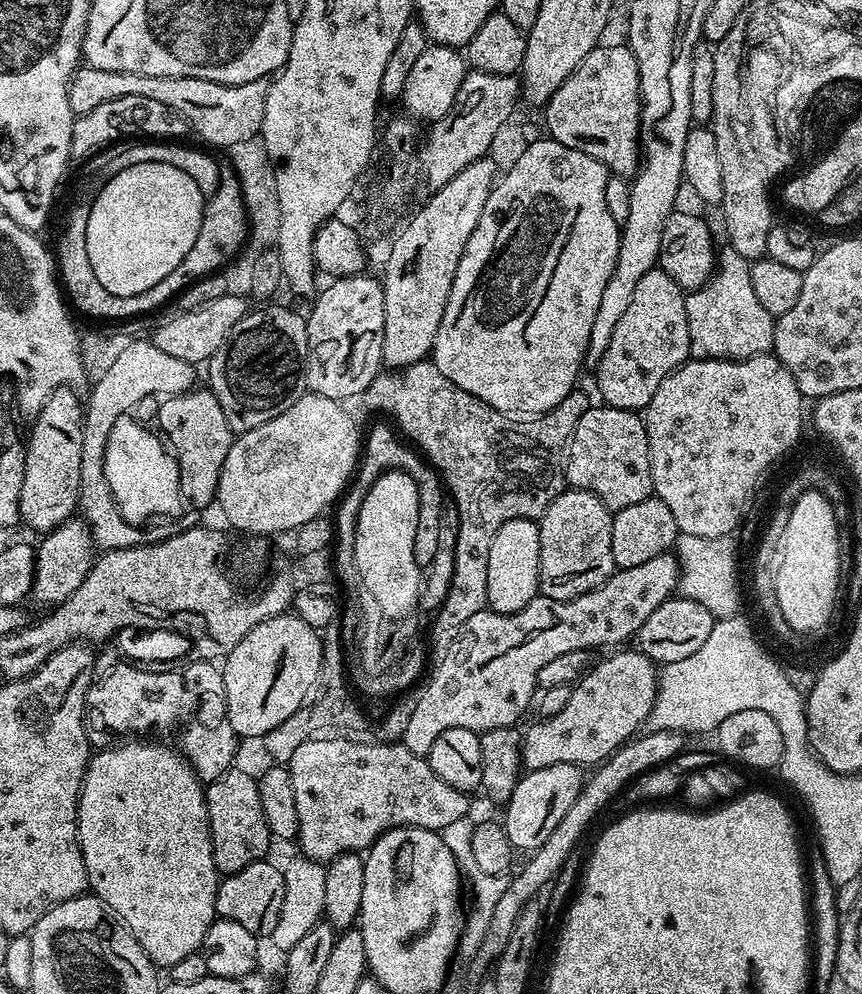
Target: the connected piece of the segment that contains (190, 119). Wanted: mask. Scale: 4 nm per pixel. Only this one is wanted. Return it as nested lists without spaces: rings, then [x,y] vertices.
[[[81,66],[68,83],[68,101],[73,117],[90,113],[96,106],[111,102],[116,98],[138,95],[154,98],[170,110],[174,110],[185,120],[189,129],[195,131],[208,144],[217,144],[228,150],[232,144],[251,140],[262,126],[266,110],[267,79],[245,84],[219,84],[202,78],[189,76],[151,76],[150,74],[126,74],[114,70],[98,70]]]

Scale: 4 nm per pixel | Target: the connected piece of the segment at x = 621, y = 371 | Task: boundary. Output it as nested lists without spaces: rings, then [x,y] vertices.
[[[658,266],[650,269],[634,289],[634,298],[630,301],[626,314],[622,314],[618,326],[614,326],[614,334],[610,334],[610,346],[606,346],[606,354],[602,354],[595,365],[596,388],[604,399],[601,401],[609,408],[647,408],[650,398],[654,398],[654,393],[658,391],[658,386],[662,386],[662,378],[666,378],[689,359],[688,347],[692,343],[694,337],[688,318],[685,289],[678,287],[674,278],[670,278],[670,274],[666,274]]]

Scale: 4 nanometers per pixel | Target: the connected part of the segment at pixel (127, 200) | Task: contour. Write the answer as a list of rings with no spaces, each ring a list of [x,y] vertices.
[[[150,161],[132,165],[102,184],[96,201],[88,209],[88,225],[84,231],[86,254],[94,275],[110,294],[115,296],[137,296],[150,286],[158,286],[166,274],[170,274],[186,258],[198,238],[203,220],[206,196],[198,183],[188,173],[162,161]]]

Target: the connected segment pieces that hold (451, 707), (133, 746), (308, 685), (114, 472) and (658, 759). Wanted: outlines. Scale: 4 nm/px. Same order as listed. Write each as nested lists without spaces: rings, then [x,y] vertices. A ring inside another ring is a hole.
[[[671,551],[658,554],[658,558],[650,558],[650,562],[641,562],[639,566],[633,568],[621,568],[612,573],[611,578],[602,586],[598,586],[594,590],[590,590],[586,594],[582,594],[573,600],[555,600],[549,596],[536,595],[529,604],[522,610],[518,610],[514,614],[498,614],[491,610],[485,610],[474,614],[474,618],[468,619],[459,632],[452,637],[448,648],[444,652],[444,657],[440,660],[440,665],[432,672],[432,677],[428,680],[428,685],[421,690],[420,696],[415,697],[413,712],[410,714],[410,722],[407,723],[405,734],[402,742],[406,746],[406,750],[410,750],[410,754],[415,756],[427,757],[430,746],[434,746],[434,738],[438,738],[438,734],[442,734],[442,730],[450,730],[454,726],[462,726],[466,730],[474,730],[475,732],[489,732],[494,729],[510,728],[517,723],[516,719],[523,714],[528,708],[528,703],[533,703],[534,697],[537,695],[538,689],[538,670],[542,670],[542,666],[546,666],[546,662],[551,662],[554,658],[559,658],[562,654],[570,654],[571,652],[584,652],[588,648],[604,648],[607,644],[616,644],[612,646],[620,646],[623,640],[631,641],[636,635],[636,631],[642,626],[642,622],[646,622],[646,618],[650,618],[650,614],[654,614],[654,610],[658,610],[658,606],[662,606],[662,602],[666,602],[677,591],[680,583],[680,567],[681,562]]]
[[[132,738],[127,742],[117,743],[115,746],[101,747],[97,751],[100,753],[97,756],[95,753],[89,759],[88,768],[84,771],[84,784],[80,788],[80,801],[76,807],[76,837],[82,850],[82,858],[86,862],[89,889],[107,908],[112,909],[123,920],[124,927],[132,931],[132,936],[140,943],[142,950],[152,959],[153,964],[167,970],[174,962],[182,962],[186,954],[194,954],[203,949],[206,930],[210,930],[213,920],[217,919],[216,891],[222,876],[214,866],[212,839],[208,825],[208,807],[204,801],[205,785],[197,776],[196,771],[188,765],[187,760],[175,748],[164,742],[147,744],[144,740],[147,739]]]
[[[295,614],[266,618],[254,626],[222,664],[228,717],[237,737],[262,738],[274,726],[286,722],[309,699],[321,662],[321,633]]]
[[[122,417],[114,424],[116,432],[111,432],[110,458],[112,468],[108,468],[106,478],[111,493],[118,502],[119,512],[131,524],[143,525],[146,520],[172,518],[184,508],[180,494],[180,475],[175,456],[167,448],[163,439],[155,432],[146,430],[134,417],[128,422]]]
[[[645,731],[629,740],[627,744],[620,745],[607,760],[593,771],[597,771],[593,776],[589,775],[585,779],[584,789],[578,794],[578,798],[574,798],[574,806],[570,806],[570,810],[566,810],[562,822],[558,822],[558,826],[554,826],[550,838],[546,838],[546,842],[542,842],[542,846],[534,849],[529,855],[532,857],[521,866],[520,873],[514,878],[511,877],[506,890],[502,890],[502,896],[498,898],[493,913],[489,916],[489,922],[478,950],[470,957],[472,972],[476,978],[483,977],[496,963],[502,950],[506,947],[506,942],[510,939],[510,934],[513,933],[514,924],[517,922],[518,916],[522,914],[523,908],[533,898],[538,897],[536,895],[559,874],[560,867],[571,858],[576,843],[583,838],[584,831],[592,824],[592,819],[607,806],[608,800],[614,799],[624,787],[627,789],[636,777],[643,775],[644,772],[674,761],[679,754],[685,751],[684,740],[686,740],[686,736],[682,732]]]

